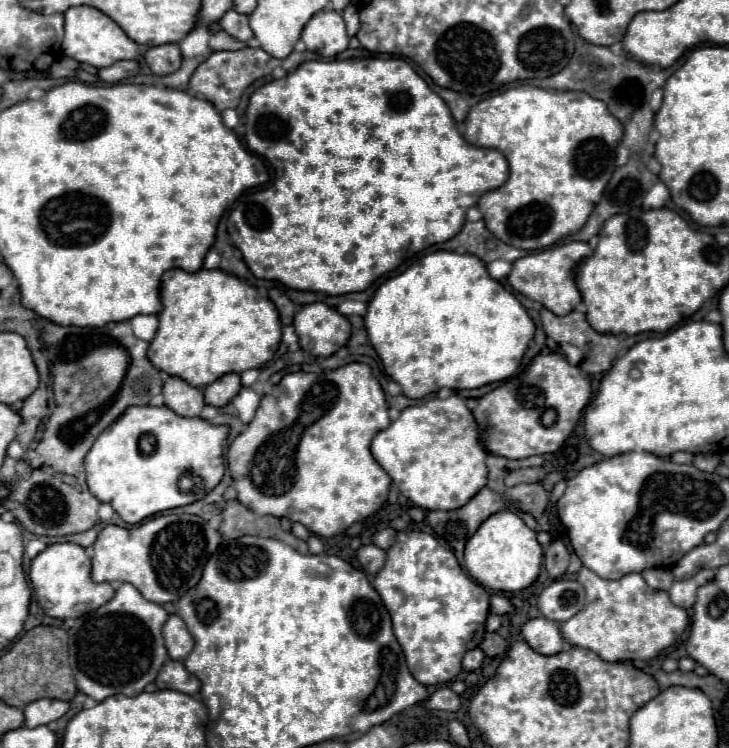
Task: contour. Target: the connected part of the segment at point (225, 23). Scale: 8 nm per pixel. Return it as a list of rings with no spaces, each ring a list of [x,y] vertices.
[[[228,10],[222,20],[220,20],[220,26],[224,32],[228,32],[230,36],[234,38],[240,38],[240,40],[250,40],[254,34],[248,26],[248,16],[246,14],[238,14],[236,10]]]

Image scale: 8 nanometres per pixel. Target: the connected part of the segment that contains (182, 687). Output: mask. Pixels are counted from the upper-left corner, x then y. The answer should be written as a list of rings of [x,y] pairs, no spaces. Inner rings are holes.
[[[168,660],[162,666],[154,684],[158,688],[170,688],[170,690],[178,690],[184,694],[198,694],[200,692],[200,680],[194,674],[188,674],[184,664],[176,662],[176,660]]]

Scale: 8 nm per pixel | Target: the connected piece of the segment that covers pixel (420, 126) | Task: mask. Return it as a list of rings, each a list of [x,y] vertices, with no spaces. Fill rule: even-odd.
[[[350,58],[350,60],[328,60],[328,62],[318,62],[318,60],[304,62],[288,76],[280,80],[272,80],[260,86],[258,90],[254,90],[248,102],[244,126],[246,126],[248,148],[264,156],[272,164],[276,178],[270,188],[260,190],[258,194],[256,190],[246,192],[238,198],[228,218],[228,234],[232,242],[240,248],[244,262],[248,264],[248,268],[256,278],[278,280],[288,288],[296,288],[296,290],[324,292],[330,296],[342,296],[342,294],[366,290],[376,278],[391,272],[404,262],[404,258],[408,256],[408,248],[412,246],[412,232],[420,232],[420,250],[424,250],[430,244],[438,244],[454,238],[462,230],[466,220],[466,210],[470,208],[470,206],[462,206],[460,200],[470,200],[466,204],[474,204],[472,200],[476,200],[488,190],[500,188],[508,178],[508,162],[504,154],[492,148],[476,148],[468,144],[456,130],[454,118],[446,102],[436,92],[432,92],[430,86],[402,58]]]

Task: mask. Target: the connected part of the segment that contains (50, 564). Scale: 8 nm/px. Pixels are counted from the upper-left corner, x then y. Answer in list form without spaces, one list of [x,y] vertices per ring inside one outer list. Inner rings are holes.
[[[72,542],[62,544],[50,544],[44,552],[40,552],[30,566],[30,582],[36,592],[38,604],[44,608],[44,612],[52,618],[76,618],[74,606],[84,604],[86,610],[96,610],[102,604],[106,604],[114,596],[114,588],[110,584],[96,584],[90,578],[90,558],[86,550]]]

